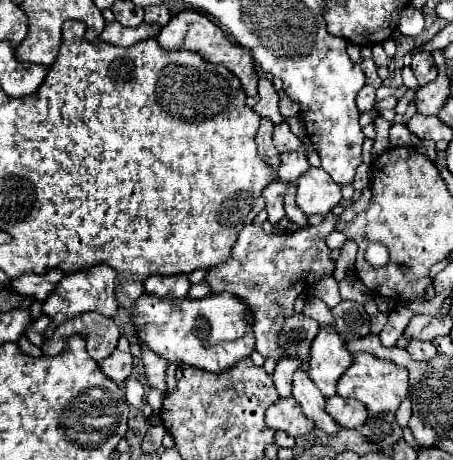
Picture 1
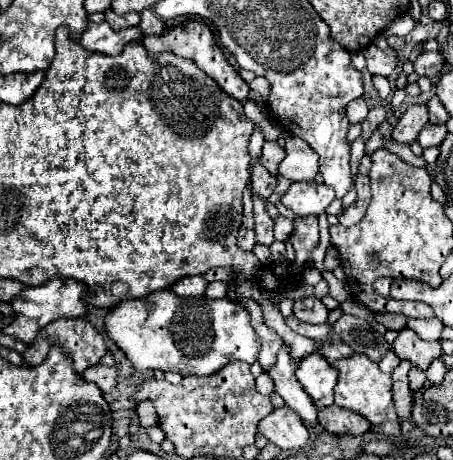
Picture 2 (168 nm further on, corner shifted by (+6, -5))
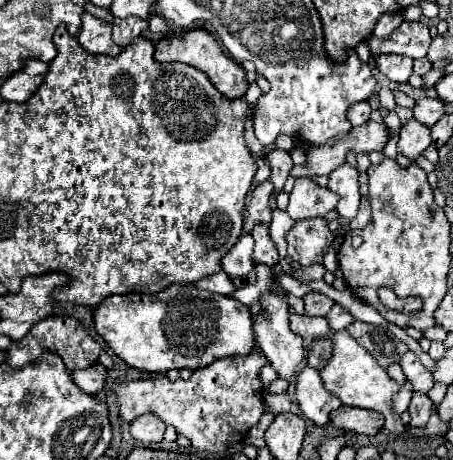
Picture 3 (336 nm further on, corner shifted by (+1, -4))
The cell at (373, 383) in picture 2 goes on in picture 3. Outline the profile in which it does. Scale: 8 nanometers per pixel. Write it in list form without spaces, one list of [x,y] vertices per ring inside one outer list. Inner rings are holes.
[[[347,330],[333,334],[333,356],[331,360],[319,370],[323,384],[331,394],[335,394],[343,404],[357,406],[357,408],[369,408],[375,412],[381,412],[385,416],[385,428],[391,434],[403,434],[405,426],[401,422],[401,416],[393,412],[391,398],[399,392],[397,382],[377,364],[377,360],[361,346]]]

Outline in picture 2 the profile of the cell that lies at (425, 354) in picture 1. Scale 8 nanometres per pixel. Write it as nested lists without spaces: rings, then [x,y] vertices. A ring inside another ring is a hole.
[[[416,367],[410,369],[410,389],[416,391],[416,389],[424,389],[428,387],[428,379],[426,379],[426,371],[416,371]]]

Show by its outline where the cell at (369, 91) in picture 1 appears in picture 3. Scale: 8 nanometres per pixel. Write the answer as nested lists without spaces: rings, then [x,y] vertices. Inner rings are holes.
[[[357,102],[353,104],[349,110],[347,110],[347,116],[349,116],[349,122],[353,126],[361,126],[369,120],[369,114],[371,114],[371,106],[369,102]]]

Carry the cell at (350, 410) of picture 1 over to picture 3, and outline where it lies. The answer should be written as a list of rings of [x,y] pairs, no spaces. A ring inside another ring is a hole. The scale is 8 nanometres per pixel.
[[[341,406],[339,410],[331,412],[331,424],[335,428],[343,428],[343,430],[351,430],[367,436],[375,436],[381,430],[383,422],[385,418],[379,412],[365,410],[365,408]]]

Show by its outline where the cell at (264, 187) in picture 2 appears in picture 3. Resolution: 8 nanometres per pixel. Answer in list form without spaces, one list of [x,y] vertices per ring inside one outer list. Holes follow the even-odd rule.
[[[269,180],[261,182],[253,194],[251,194],[251,202],[245,210],[245,222],[243,222],[243,234],[251,234],[253,226],[263,222],[269,224],[271,222],[271,208],[269,208],[269,196],[273,194],[273,184]]]

